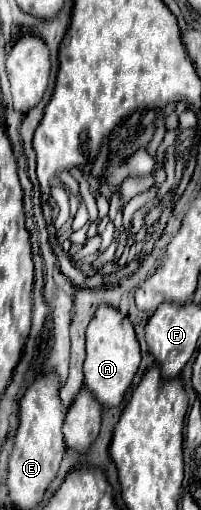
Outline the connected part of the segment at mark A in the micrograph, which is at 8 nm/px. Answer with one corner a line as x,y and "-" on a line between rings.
99,305
87,327
87,359
85,359
85,387
99,399
101,405
117,407
123,401
127,387
133,381
141,361
139,343
131,321
111,305

